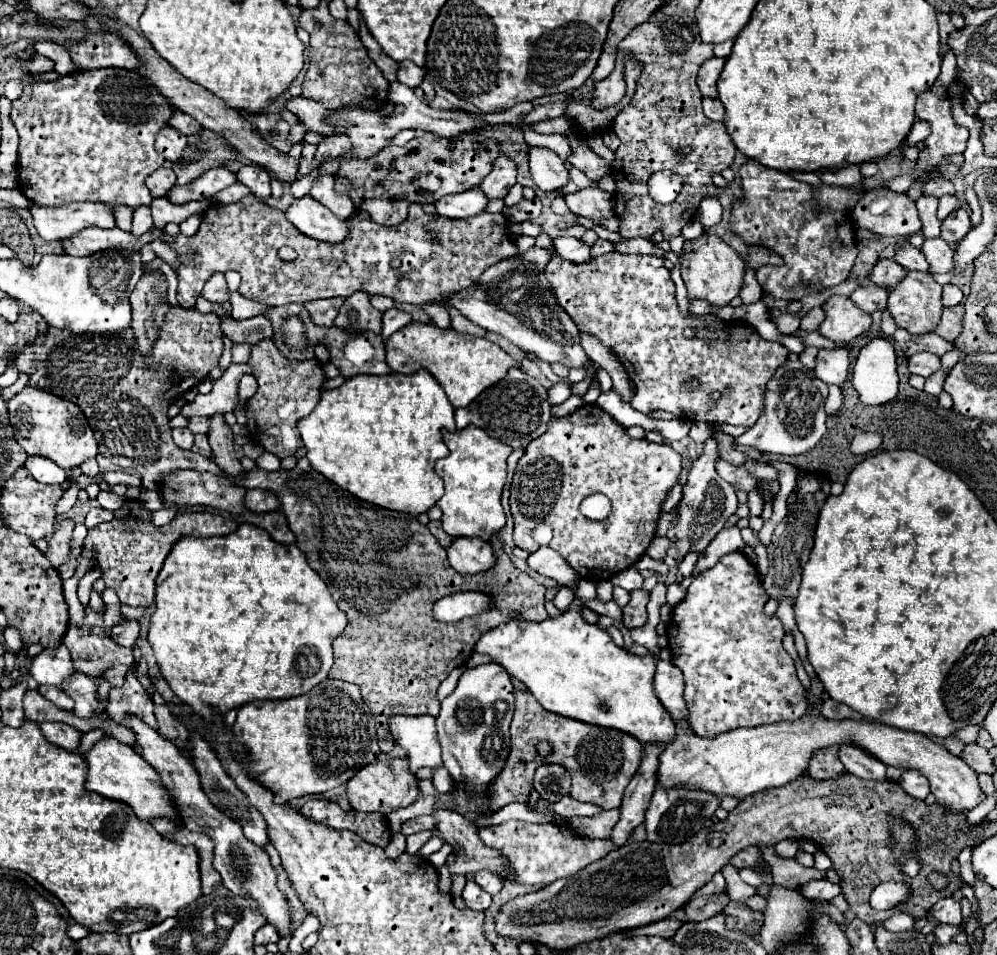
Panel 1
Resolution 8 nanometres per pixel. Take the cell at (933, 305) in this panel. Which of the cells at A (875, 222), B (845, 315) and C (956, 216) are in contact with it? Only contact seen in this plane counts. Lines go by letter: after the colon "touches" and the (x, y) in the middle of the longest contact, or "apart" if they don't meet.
A: apart
B: apart
C: apart

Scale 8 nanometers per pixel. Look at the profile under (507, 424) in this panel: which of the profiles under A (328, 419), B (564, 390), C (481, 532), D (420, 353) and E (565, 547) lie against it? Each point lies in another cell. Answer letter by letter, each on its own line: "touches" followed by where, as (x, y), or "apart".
A: touches (454, 416)
B: touches (548, 396)
C: touches (487, 434)
D: touches (487, 387)
E: touches (539, 435)

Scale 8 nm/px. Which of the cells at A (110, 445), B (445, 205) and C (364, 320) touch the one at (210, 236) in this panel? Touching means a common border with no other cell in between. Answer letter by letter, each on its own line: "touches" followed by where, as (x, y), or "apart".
A: touches (185, 309)
B: touches (459, 218)
C: touches (356, 292)

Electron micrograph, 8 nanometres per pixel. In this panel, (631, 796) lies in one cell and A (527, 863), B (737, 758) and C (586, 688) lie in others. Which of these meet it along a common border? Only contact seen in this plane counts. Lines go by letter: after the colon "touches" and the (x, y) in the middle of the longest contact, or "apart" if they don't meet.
A: touches (611, 842)
B: touches (656, 766)
C: touches (653, 745)

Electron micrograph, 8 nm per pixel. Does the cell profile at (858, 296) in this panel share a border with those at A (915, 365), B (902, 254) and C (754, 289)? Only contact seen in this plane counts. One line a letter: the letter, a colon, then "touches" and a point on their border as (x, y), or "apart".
A: apart
B: apart
C: apart

